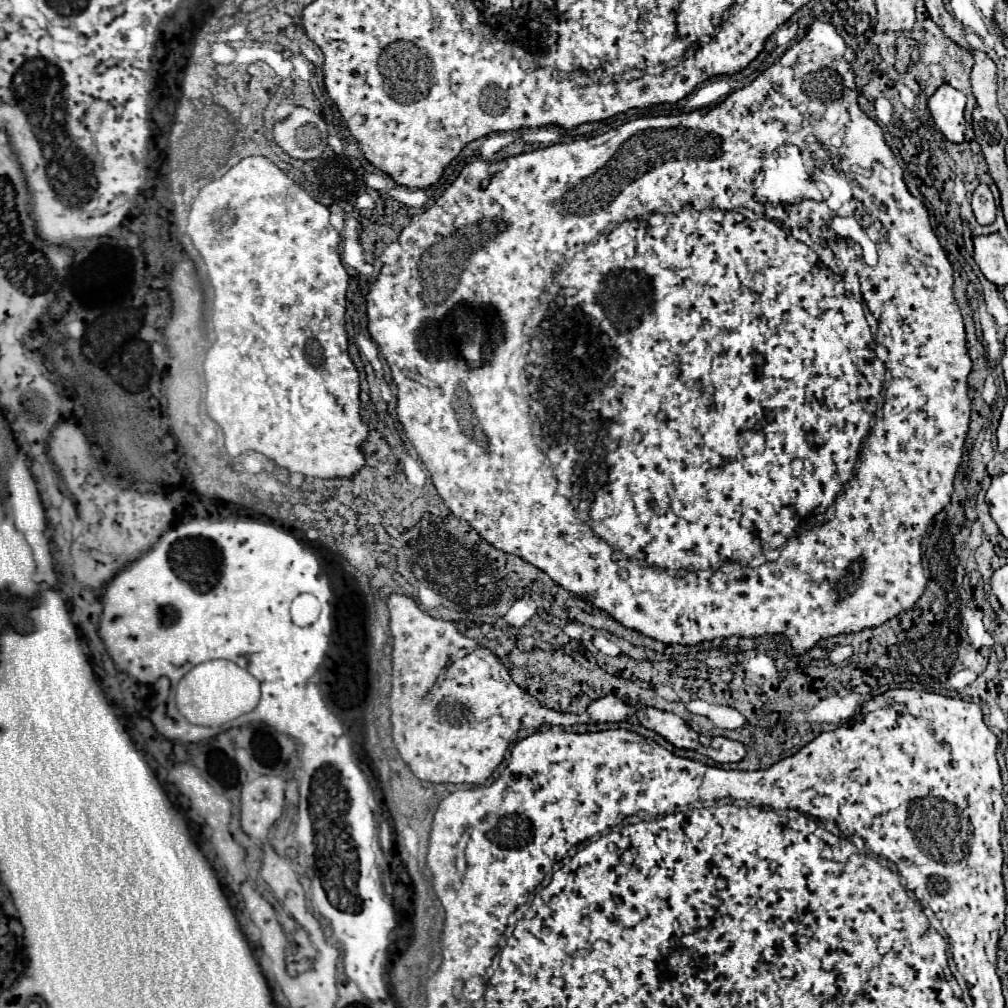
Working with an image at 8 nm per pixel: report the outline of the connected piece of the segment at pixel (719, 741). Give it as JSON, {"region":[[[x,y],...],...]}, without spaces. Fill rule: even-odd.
{"region":[[[717,736],[712,738],[710,745],[704,748],[709,758],[717,758],[717,763],[731,764],[745,758],[745,746],[737,740]]]}

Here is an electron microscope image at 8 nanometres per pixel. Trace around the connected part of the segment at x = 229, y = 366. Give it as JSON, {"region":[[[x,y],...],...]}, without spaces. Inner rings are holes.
{"region":[[[247,156],[239,160],[223,178],[205,184],[191,206],[191,216],[187,224],[187,236],[201,254],[209,282],[213,286],[213,330],[215,342],[207,350],[203,374],[207,376],[207,414],[213,418],[225,436],[225,450],[229,456],[239,456],[247,450],[259,452],[273,460],[277,466],[287,468],[289,472],[299,472],[311,478],[353,478],[365,466],[365,454],[361,452],[363,442],[367,440],[369,428],[359,414],[359,372],[347,352],[347,332],[345,332],[345,292],[349,284],[349,274],[341,264],[339,244],[341,236],[329,224],[329,210],[313,200],[295,180],[291,180],[281,168],[271,160],[261,156]]]}

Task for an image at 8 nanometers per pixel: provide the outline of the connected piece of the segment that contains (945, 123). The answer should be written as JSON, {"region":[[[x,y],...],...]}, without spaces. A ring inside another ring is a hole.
{"region":[[[941,84],[929,98],[929,112],[937,130],[951,142],[963,142],[965,138],[965,94],[951,84]]]}

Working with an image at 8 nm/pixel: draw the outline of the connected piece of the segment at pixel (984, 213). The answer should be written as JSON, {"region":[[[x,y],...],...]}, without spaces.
{"region":[[[979,184],[973,190],[971,206],[979,224],[993,224],[995,222],[995,200],[987,184]]]}

